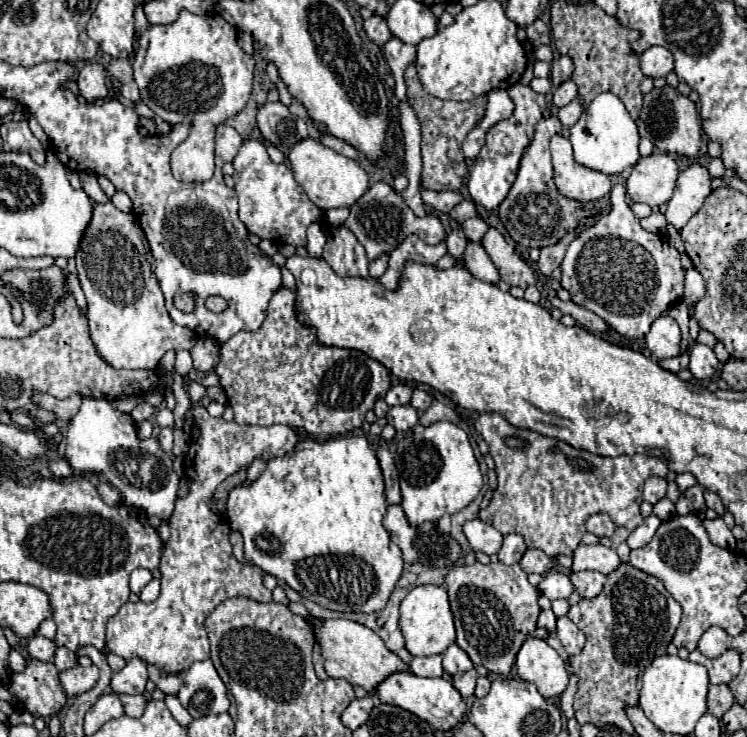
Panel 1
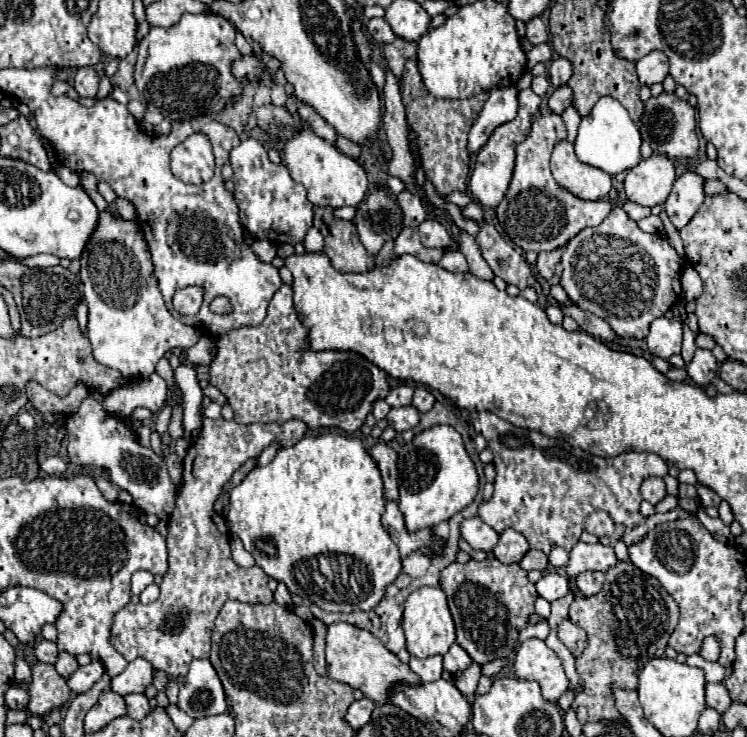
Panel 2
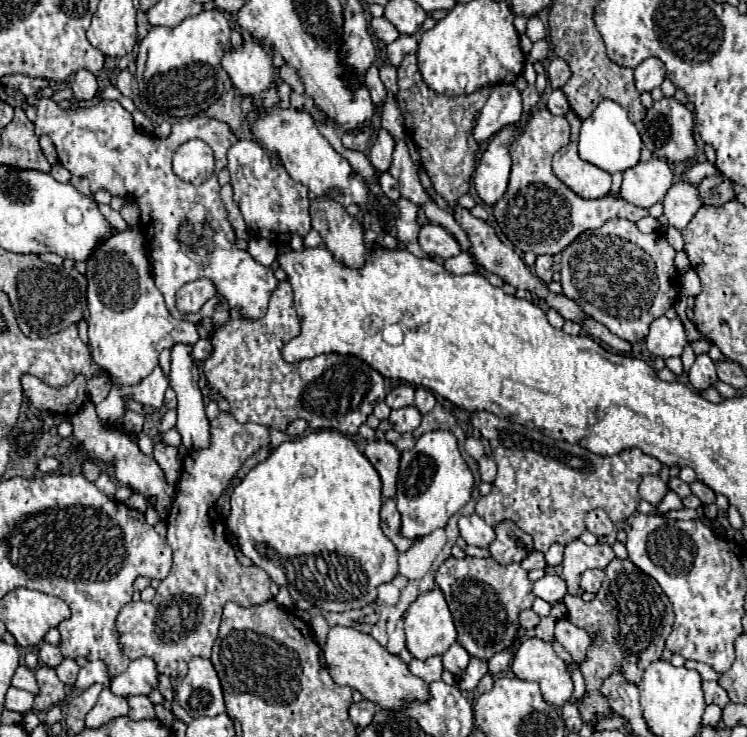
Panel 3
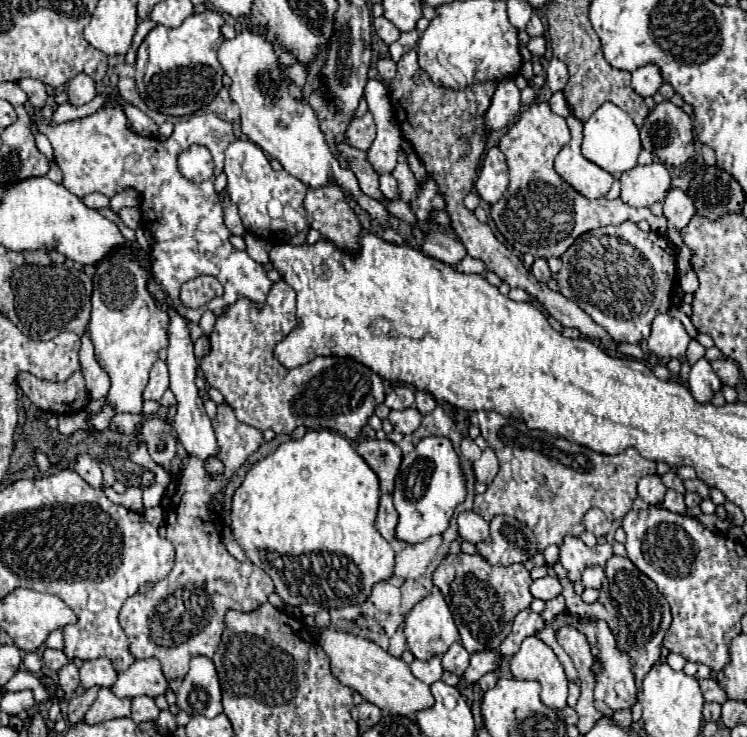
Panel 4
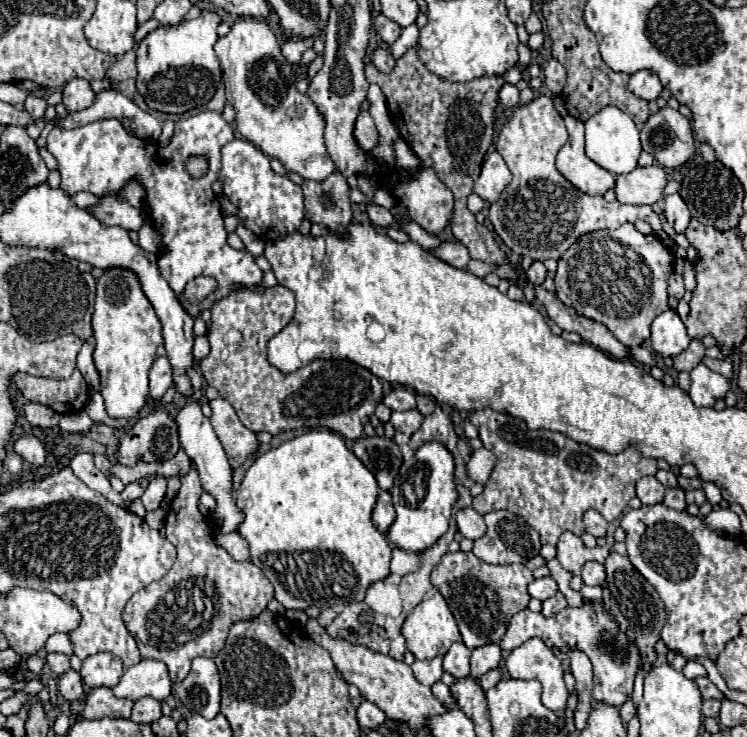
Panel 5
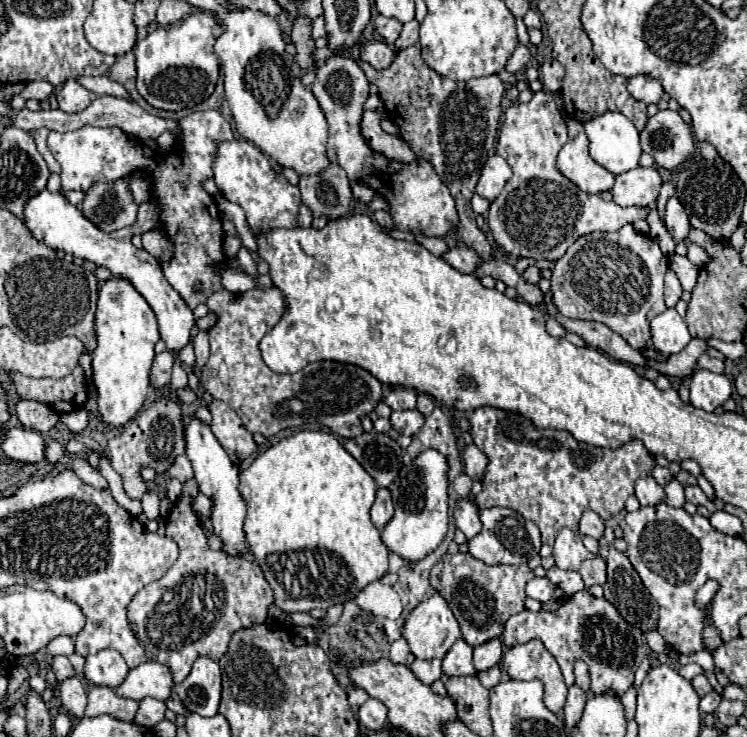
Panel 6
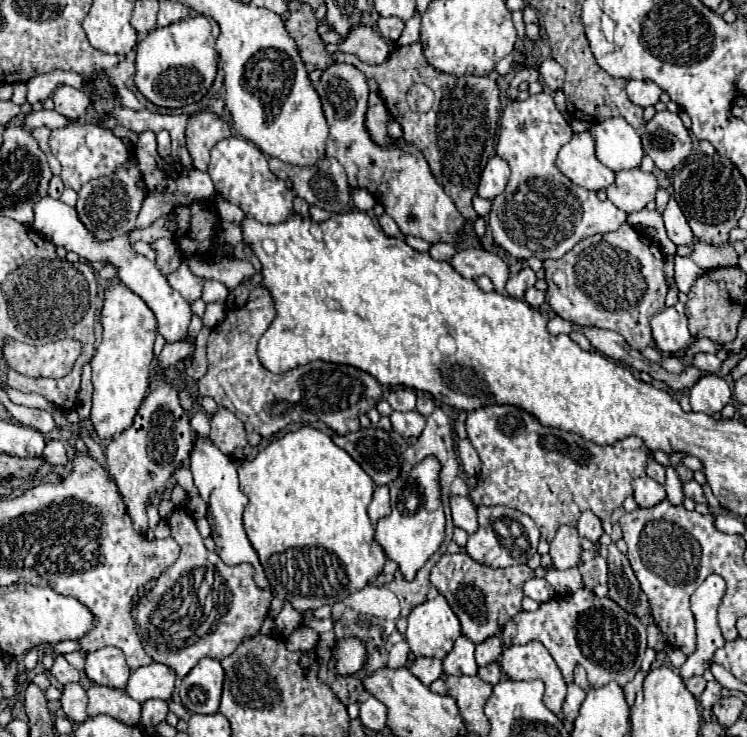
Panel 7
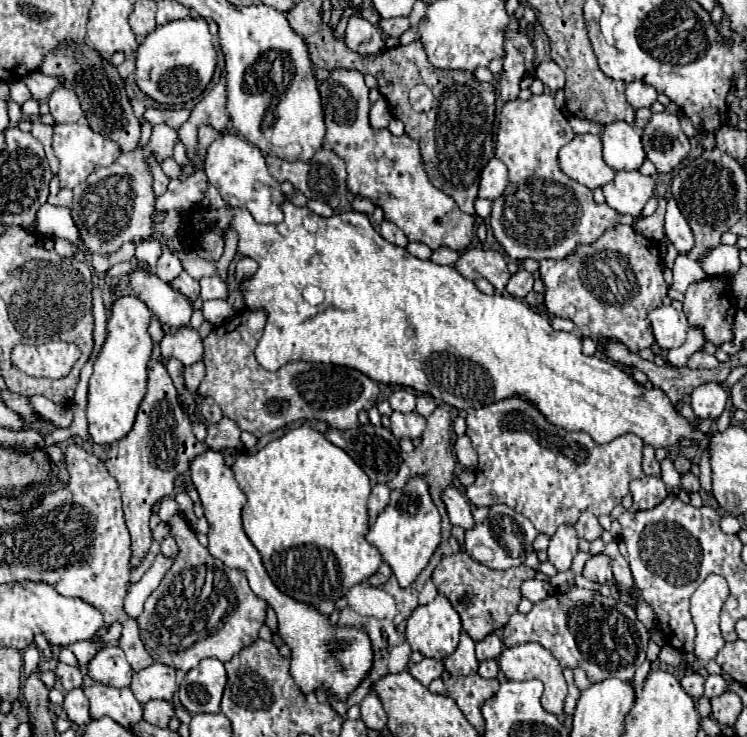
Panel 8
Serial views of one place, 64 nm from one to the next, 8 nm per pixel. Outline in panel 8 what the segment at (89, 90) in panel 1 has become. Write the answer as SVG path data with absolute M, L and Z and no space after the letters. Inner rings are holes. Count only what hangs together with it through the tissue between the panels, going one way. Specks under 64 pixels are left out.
M58 86L50 100L50 112L52 116L56 116L56 122L58 124L64 124L64 122L78 122L82 118L82 108L80 108L80 100L76 96L74 90L70 88L64 88L64 86Z

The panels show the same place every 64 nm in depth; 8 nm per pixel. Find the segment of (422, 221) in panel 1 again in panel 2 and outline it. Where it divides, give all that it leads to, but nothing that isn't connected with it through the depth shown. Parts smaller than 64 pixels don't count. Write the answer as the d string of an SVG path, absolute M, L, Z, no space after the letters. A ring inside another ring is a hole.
M376 186L362 204L356 206L352 222L370 256L376 256L384 242L398 238L402 232L402 216L402 208L384 186ZM428 218L424 220L420 226L418 226L418 232L420 232L420 240L424 246L428 248L444 248L448 250L452 240L450 240L450 232L446 230L446 226L434 218Z

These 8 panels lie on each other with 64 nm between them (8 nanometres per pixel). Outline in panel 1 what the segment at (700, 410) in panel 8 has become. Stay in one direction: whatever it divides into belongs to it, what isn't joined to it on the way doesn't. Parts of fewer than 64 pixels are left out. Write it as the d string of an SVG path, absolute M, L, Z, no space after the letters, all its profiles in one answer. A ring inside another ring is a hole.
M696 344L692 354L690 354L690 372L694 374L696 380L708 380L716 374L718 358L714 350L706 344Z

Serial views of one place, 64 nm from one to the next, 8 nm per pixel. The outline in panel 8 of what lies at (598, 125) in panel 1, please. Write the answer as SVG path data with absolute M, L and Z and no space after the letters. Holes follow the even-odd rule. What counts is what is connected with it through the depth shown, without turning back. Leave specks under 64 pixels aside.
M610 122L602 134L602 158L612 170L638 170L646 158L640 134L626 122Z

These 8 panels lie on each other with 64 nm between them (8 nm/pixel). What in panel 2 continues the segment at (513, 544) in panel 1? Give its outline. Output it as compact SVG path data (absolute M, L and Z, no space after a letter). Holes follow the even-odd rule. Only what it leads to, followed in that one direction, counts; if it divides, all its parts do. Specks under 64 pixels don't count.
M508 528L500 534L500 542L494 548L494 558L502 564L514 564L520 562L528 550L528 540L520 532Z

